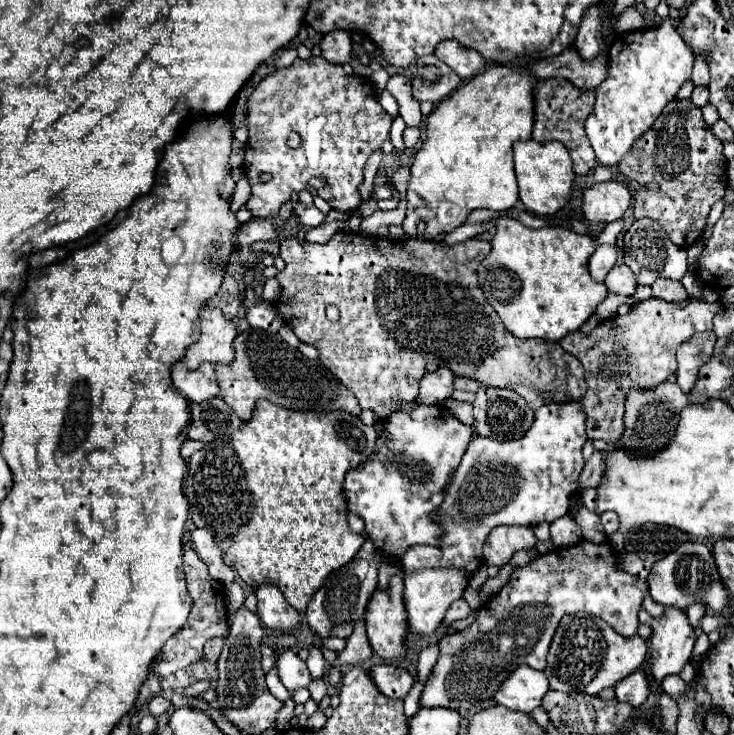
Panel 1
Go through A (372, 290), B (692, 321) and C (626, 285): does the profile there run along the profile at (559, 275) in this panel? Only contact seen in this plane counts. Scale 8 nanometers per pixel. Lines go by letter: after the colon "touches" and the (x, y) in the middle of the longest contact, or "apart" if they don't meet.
A: touches (497, 312)
B: touches (569, 333)
C: touches (606, 287)

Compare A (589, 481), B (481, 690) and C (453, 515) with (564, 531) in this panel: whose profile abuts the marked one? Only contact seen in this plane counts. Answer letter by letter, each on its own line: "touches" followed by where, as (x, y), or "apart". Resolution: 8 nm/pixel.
A: apart
B: touches (568, 546)
C: touches (558, 518)

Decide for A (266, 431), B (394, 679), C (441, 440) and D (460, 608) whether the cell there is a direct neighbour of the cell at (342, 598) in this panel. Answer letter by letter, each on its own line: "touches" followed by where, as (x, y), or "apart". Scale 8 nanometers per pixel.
A: touches (344, 564)
B: apart
C: touches (366, 532)
D: apart

